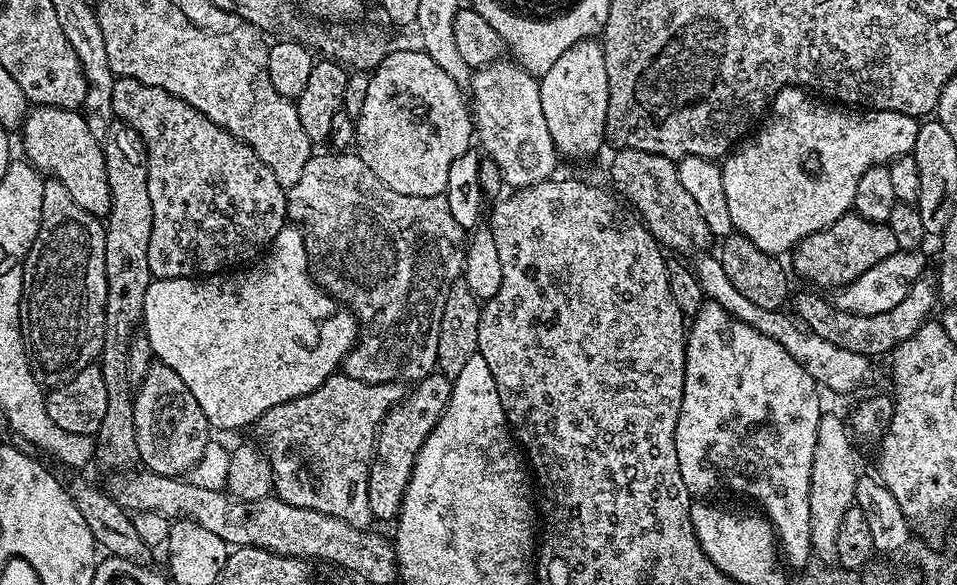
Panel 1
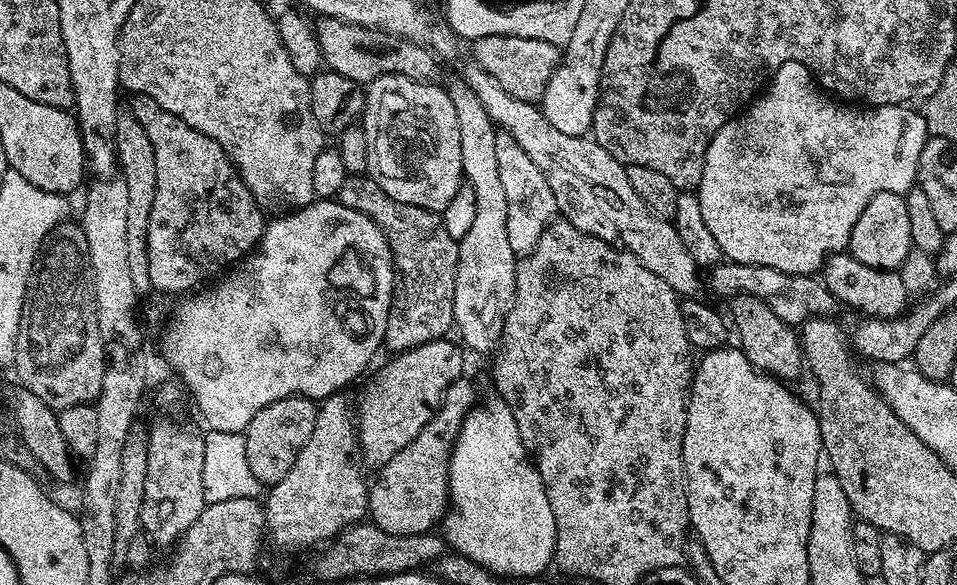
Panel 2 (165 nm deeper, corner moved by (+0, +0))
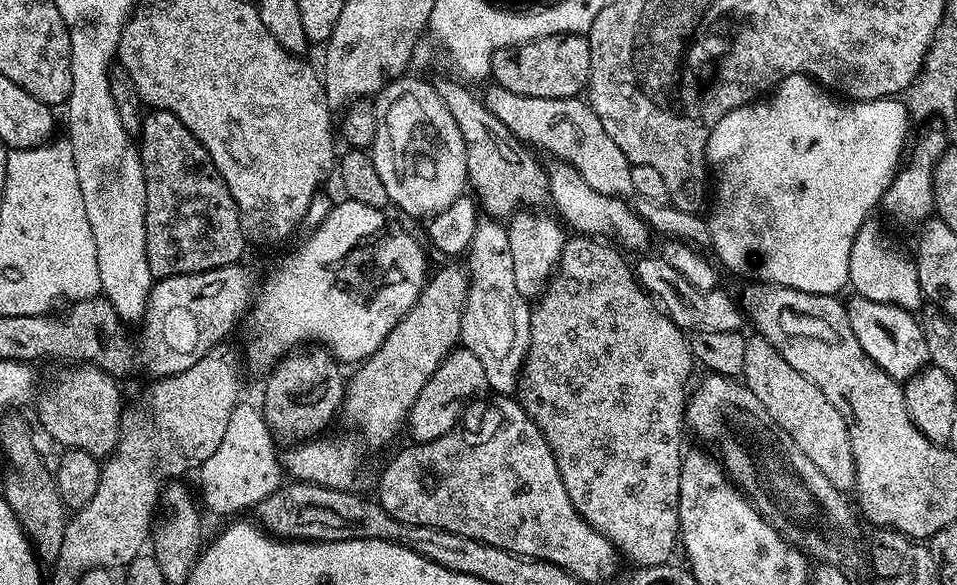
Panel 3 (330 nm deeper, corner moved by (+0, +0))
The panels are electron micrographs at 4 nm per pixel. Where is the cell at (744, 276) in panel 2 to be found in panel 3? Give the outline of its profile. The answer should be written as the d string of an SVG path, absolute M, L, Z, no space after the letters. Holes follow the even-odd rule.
M659 255L644 256L640 261L635 261L634 271L640 287L656 301L659 307L664 309L664 313L680 328L692 332L702 330L741 331L742 309L739 303L733 297L731 300L723 290L703 292L690 286L690 282L686 282L686 278L682 278L682 274L678 274L678 270L674 270L674 266L670 266L670 262L666 262Z

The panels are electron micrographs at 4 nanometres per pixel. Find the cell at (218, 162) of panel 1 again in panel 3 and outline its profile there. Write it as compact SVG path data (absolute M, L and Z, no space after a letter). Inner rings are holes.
M154 108L140 125L138 151L146 178L144 225L150 274L154 278L194 274L237 263L246 247L240 208L202 142L174 114Z

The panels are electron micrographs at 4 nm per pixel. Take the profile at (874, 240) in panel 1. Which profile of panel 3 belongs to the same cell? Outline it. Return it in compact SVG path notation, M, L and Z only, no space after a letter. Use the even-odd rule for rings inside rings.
M853 295L853 300L847 301L848 317L850 318L850 330L854 330L854 338L858 338L858 346L866 350L866 354L886 374L890 374L895 380L907 382L920 372L929 367L930 361L927 352L926 338L923 337L923 326L911 311L902 306L887 304L886 302L868 301L866 298Z

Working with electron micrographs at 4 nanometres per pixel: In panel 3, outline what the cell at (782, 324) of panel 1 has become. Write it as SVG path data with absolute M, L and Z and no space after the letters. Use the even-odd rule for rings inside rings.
M552 162L552 165L549 163L546 171L551 203L556 203L556 208L560 211L561 216L576 228L574 230L577 233L611 238L621 249L647 246L650 229L644 219L636 213L635 207L631 203L627 204L629 202L627 199L598 194L598 190L594 190L576 174L572 167L563 162ZM608 236L613 236L613 238Z

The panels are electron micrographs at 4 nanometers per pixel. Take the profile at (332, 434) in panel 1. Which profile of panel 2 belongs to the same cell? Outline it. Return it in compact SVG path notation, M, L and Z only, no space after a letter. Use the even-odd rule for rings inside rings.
M431 340L422 346L411 348L408 352L393 355L392 361L365 386L364 393L360 396L360 408L358 404L358 452L362 460L364 456L363 463L369 469L372 467L372 470L378 470L386 462L390 462L390 458L394 458L394 454L398 454L402 446L410 446L410 442L418 438L418 430L422 430L422 426L426 426L426 422L434 418L448 387L461 379L463 372L460 371L464 368L466 352L453 340Z

